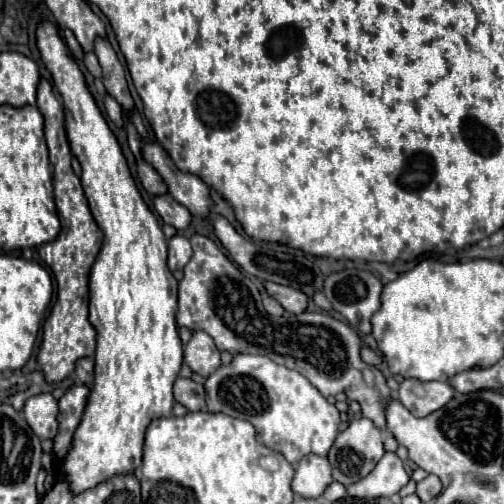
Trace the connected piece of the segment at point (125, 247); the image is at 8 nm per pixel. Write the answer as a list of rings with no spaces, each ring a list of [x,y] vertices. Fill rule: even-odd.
[[[43,20],[41,24],[37,24],[37,48],[41,52],[41,60],[45,64],[45,68],[51,72],[53,76],[53,84],[57,88],[57,92],[61,94],[61,100],[63,100],[63,110],[65,110],[65,132],[67,132],[67,140],[69,140],[69,146],[71,146],[71,152],[75,154],[75,158],[79,160],[81,164],[81,184],[83,184],[83,190],[85,190],[85,196],[89,200],[89,208],[91,208],[91,214],[95,218],[95,222],[99,224],[99,228],[103,230],[105,238],[103,238],[103,246],[101,246],[101,252],[97,254],[97,260],[91,268],[91,278],[89,278],[89,322],[93,324],[95,332],[97,332],[97,354],[95,354],[95,384],[91,388],[91,394],[89,394],[89,402],[87,402],[87,408],[85,408],[85,414],[83,414],[83,420],[75,432],[75,438],[73,438],[73,448],[71,452],[67,454],[65,458],[65,464],[63,464],[63,470],[67,474],[67,480],[71,482],[71,488],[73,492],[83,492],[85,488],[93,488],[97,486],[99,482],[105,482],[109,476],[115,476],[115,474],[127,474],[127,472],[135,472],[137,466],[141,464],[141,454],[143,454],[143,436],[145,436],[145,428],[149,426],[149,422],[153,418],[161,418],[161,416],[171,416],[171,408],[173,408],[173,382],[175,378],[179,376],[179,368],[181,368],[181,362],[183,362],[183,344],[181,344],[181,338],[177,334],[177,324],[175,324],[175,312],[177,312],[177,280],[173,278],[173,274],[169,272],[167,268],[167,240],[165,240],[165,234],[157,222],[157,218],[153,216],[153,212],[149,210],[149,206],[145,204],[141,192],[137,190],[135,186],[135,180],[129,172],[129,166],[127,166],[127,160],[121,152],[121,146],[117,142],[117,138],[113,136],[113,132],[109,130],[99,106],[95,104],[95,98],[91,96],[91,92],[87,90],[87,84],[85,84],[85,76],[83,72],[79,70],[77,62],[69,56],[67,52],[67,46],[63,42],[63,38],[59,36],[59,30],[53,22],[47,22]]]

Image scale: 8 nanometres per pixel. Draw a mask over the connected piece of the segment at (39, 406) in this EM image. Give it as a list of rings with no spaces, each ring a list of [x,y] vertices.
[[[39,394],[25,402],[23,414],[31,430],[41,438],[53,438],[57,434],[57,400],[51,394]]]

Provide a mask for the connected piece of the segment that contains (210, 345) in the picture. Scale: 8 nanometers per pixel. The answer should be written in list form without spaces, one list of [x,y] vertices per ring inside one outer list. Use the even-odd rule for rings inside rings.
[[[193,332],[185,348],[185,362],[193,372],[201,374],[203,378],[211,376],[221,366],[219,350],[207,332]]]

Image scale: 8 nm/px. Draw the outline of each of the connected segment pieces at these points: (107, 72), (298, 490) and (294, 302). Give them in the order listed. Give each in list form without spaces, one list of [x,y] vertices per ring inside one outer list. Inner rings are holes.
[[[103,38],[95,40],[95,54],[99,58],[99,64],[103,68],[103,84],[107,88],[107,92],[125,108],[131,110],[133,108],[133,98],[129,94],[127,88],[127,80],[125,80],[125,70],[115,54],[115,50],[111,48],[111,44]]]
[[[309,454],[297,464],[293,478],[293,492],[303,498],[319,498],[325,488],[333,482],[331,464],[327,458]]]
[[[265,282],[265,288],[267,288],[269,296],[273,296],[287,312],[301,314],[301,312],[307,310],[309,298],[301,290],[295,290],[295,288],[289,288],[289,286],[281,286],[281,284],[273,284],[273,282]],[[301,304],[303,304],[303,310],[301,310]]]

